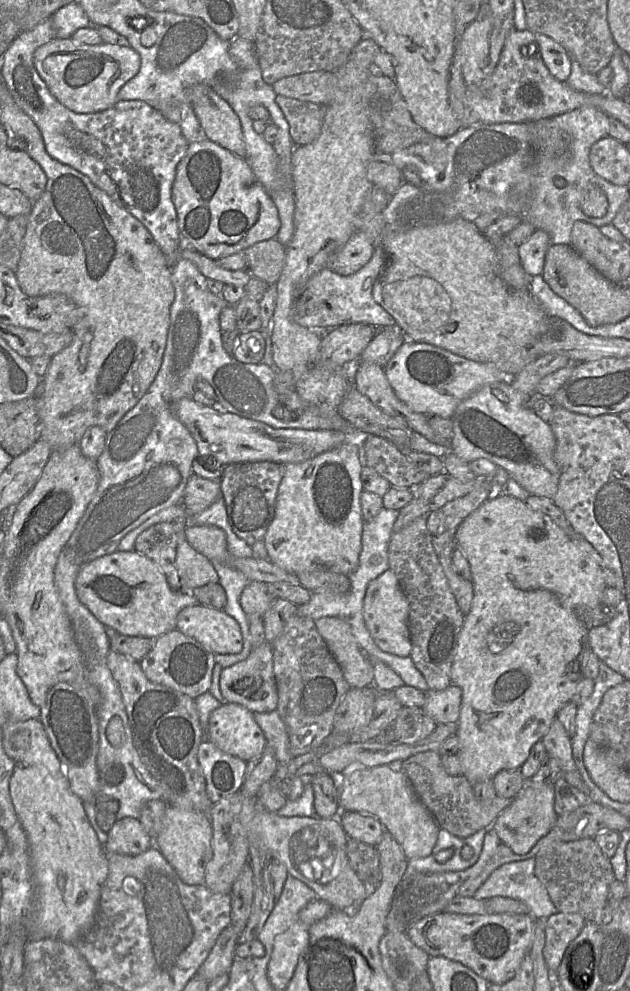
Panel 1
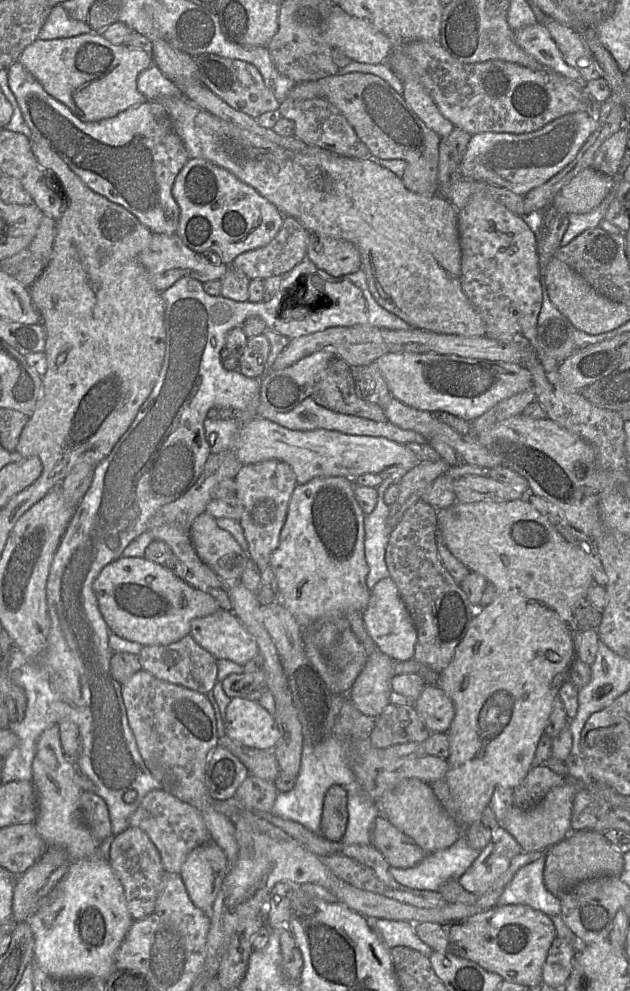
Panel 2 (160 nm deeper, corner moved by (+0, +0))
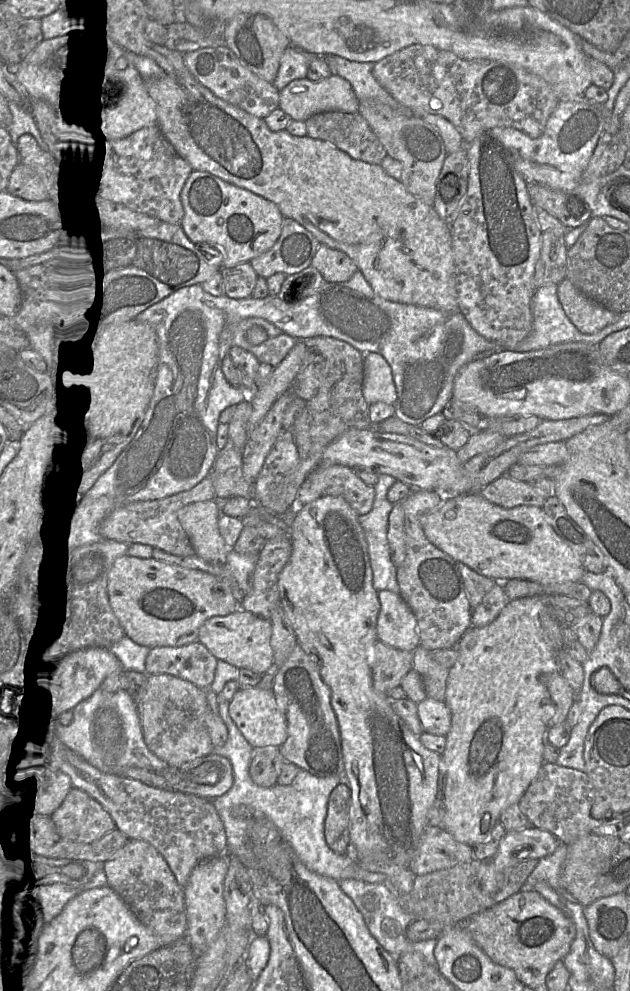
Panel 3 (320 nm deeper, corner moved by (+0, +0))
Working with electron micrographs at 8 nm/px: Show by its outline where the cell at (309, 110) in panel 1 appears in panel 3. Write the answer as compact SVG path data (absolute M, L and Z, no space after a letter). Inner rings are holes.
M330 111L314 114L305 121L307 136L334 144L353 159L381 165L387 152L359 113Z

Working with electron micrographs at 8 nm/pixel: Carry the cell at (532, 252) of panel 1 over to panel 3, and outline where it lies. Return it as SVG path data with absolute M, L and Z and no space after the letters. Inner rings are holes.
M537 183L527 184L527 192L536 208L547 211L568 229L588 223L593 217L587 203L578 196Z

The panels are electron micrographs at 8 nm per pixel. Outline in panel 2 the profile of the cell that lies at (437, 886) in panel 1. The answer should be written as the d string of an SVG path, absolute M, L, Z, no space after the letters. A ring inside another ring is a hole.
M498 825L492 832L491 841L458 881L469 892L486 893L507 871L511 860L522 852L515 838Z

